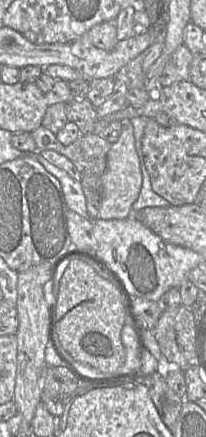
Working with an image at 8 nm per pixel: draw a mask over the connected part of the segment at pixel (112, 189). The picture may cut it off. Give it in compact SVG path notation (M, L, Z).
M129 119L121 120L121 123L121 134L119 139L110 146L107 153L106 169L101 178L101 201L98 218L102 220L131 217L133 215L132 205L137 200L142 186L142 173L135 149L133 126Z

